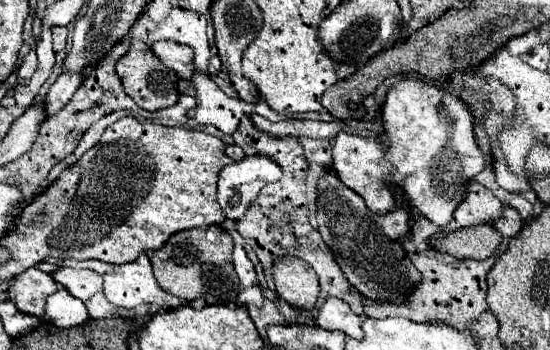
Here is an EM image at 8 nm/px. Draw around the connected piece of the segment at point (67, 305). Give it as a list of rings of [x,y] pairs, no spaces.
[[[60,287],[46,303],[46,319],[58,327],[74,327],[86,323],[90,315],[80,299],[74,299],[64,287]]]

